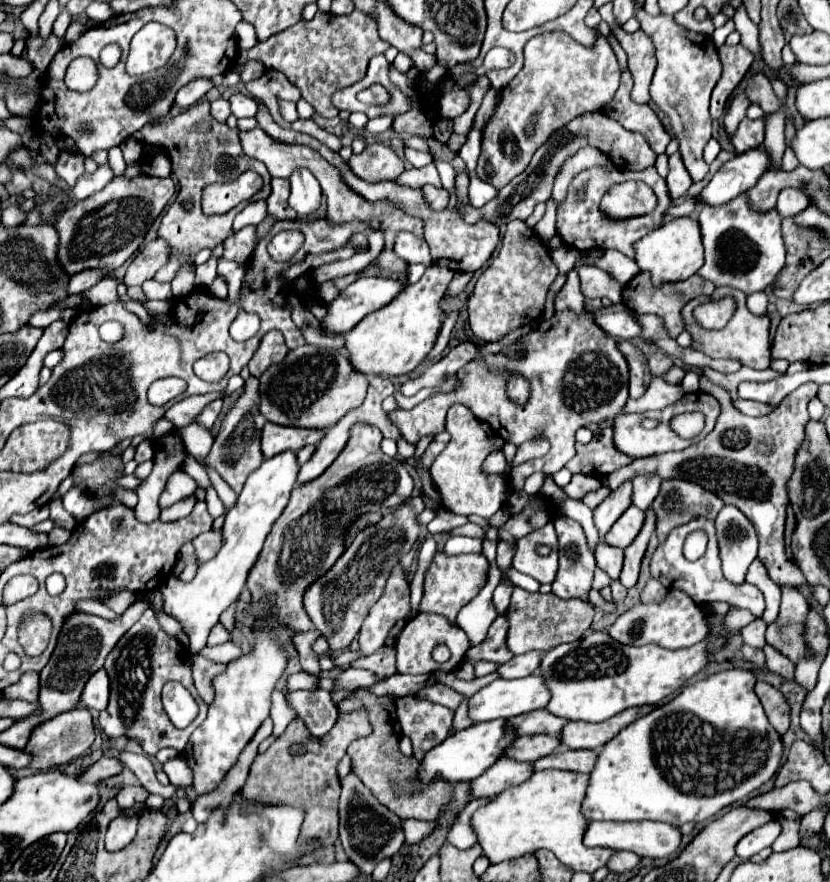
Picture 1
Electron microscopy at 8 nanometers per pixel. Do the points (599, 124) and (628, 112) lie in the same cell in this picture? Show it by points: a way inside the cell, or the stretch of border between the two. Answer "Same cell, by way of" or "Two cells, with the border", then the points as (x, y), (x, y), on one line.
Two cells, with the border (601, 112), (601, 114), (607, 115), (621, 123), (626, 129), (642, 134), (646, 138), (648, 145), (657, 153), (657, 156)

